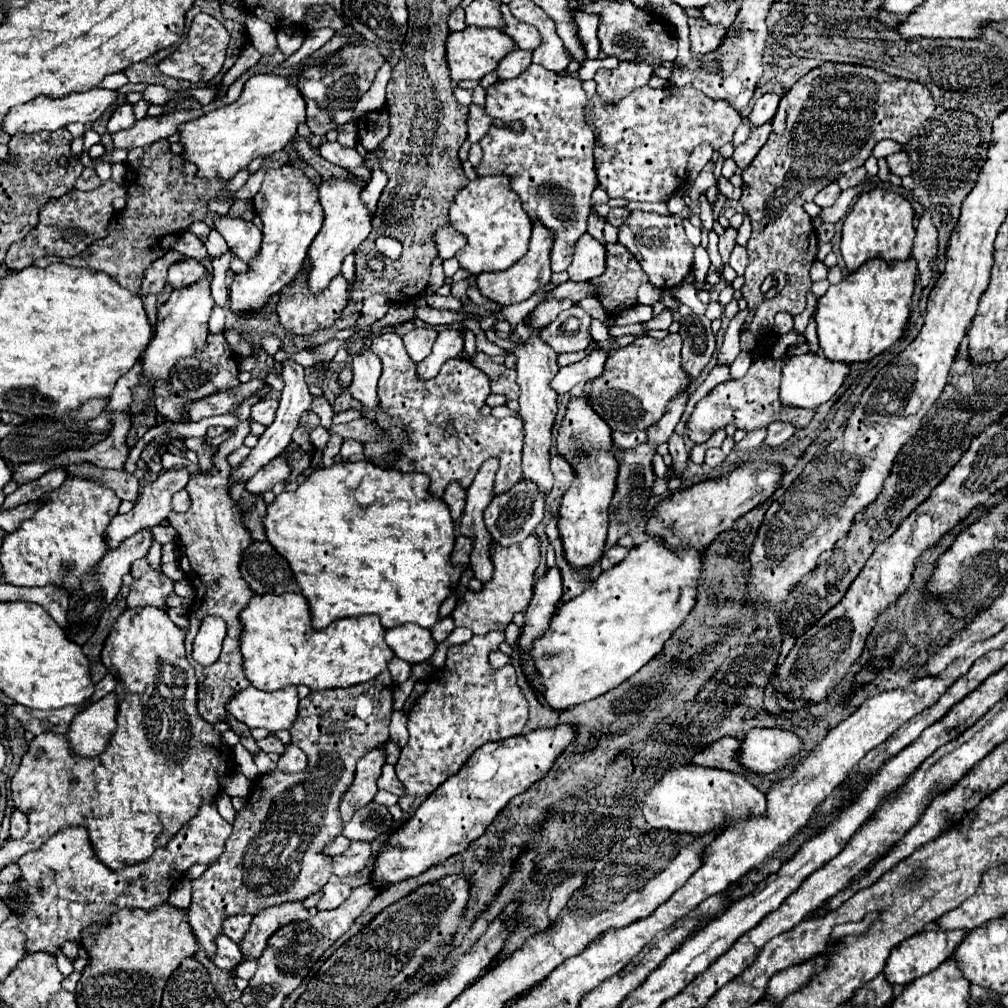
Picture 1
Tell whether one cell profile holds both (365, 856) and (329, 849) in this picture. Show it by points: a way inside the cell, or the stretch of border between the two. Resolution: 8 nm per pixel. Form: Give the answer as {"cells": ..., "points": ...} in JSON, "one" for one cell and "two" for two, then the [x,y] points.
{"cells":"two","points":[[332,857],[337,856],[338,854],[344,852],[345,849],[348,849],[348,846],[351,844],[351,841]]}

